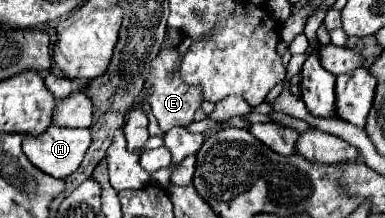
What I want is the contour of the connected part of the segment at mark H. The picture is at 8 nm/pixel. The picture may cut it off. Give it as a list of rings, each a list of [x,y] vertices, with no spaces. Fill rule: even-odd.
[[[52,124],[40,136],[24,136],[22,150],[26,158],[42,172],[54,178],[68,178],[72,172],[78,170],[90,144],[90,130],[60,128]]]

